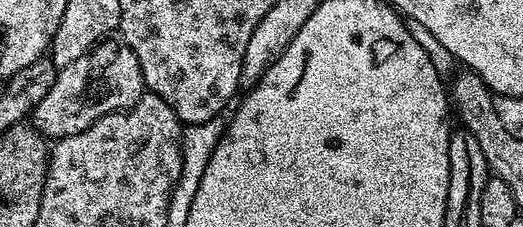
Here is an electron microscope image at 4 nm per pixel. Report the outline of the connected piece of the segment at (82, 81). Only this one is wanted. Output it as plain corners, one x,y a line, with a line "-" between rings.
102,40
75,64
57,70
57,79
31,113
31,124
46,139
56,140
83,132
92,122
108,114
124,112
146,93
143,72
135,52
123,40

